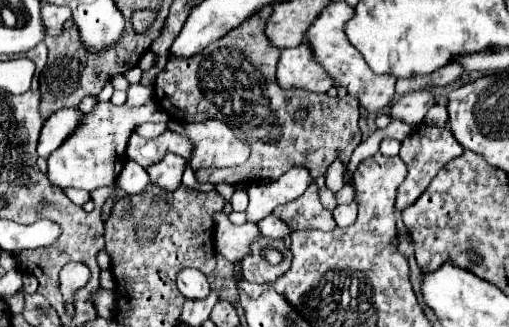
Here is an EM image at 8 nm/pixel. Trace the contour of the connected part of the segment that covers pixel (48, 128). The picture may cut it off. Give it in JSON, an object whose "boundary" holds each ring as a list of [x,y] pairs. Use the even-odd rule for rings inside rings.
{"boundary":[[[64,107],[56,111],[50,119],[44,121],[40,139],[38,139],[38,155],[48,159],[54,149],[58,149],[82,123],[84,113],[76,107]]]}

